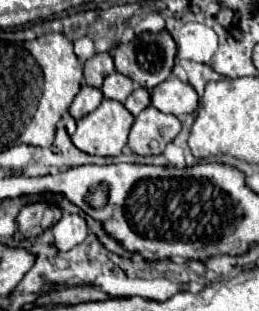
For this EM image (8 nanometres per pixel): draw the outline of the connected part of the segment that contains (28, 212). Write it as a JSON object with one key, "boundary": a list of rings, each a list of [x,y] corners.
{"boundary":[[[38,201],[38,203],[30,203],[30,205],[24,205],[16,217],[18,221],[18,231],[26,237],[26,239],[36,239],[44,229],[40,227],[40,219],[42,219],[42,213],[46,209],[48,203],[44,201]]]}

